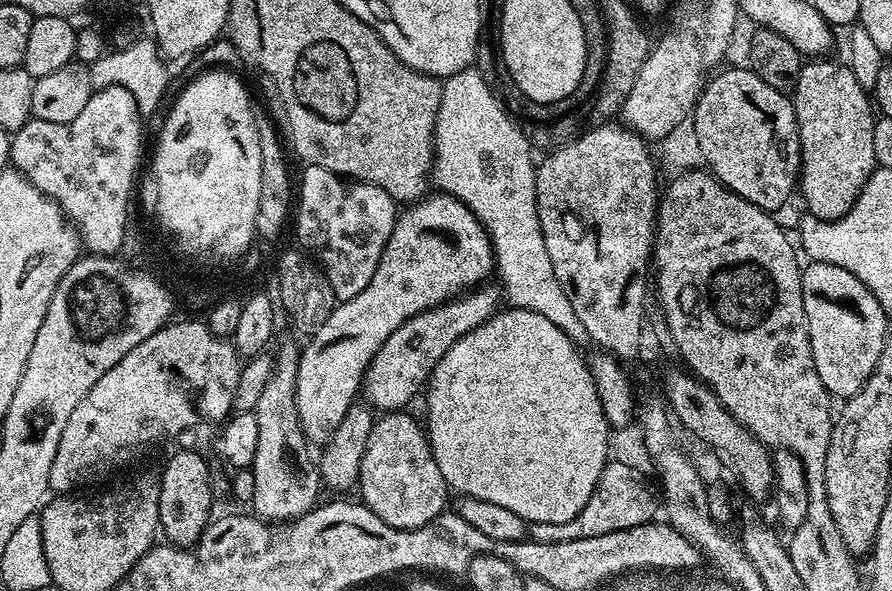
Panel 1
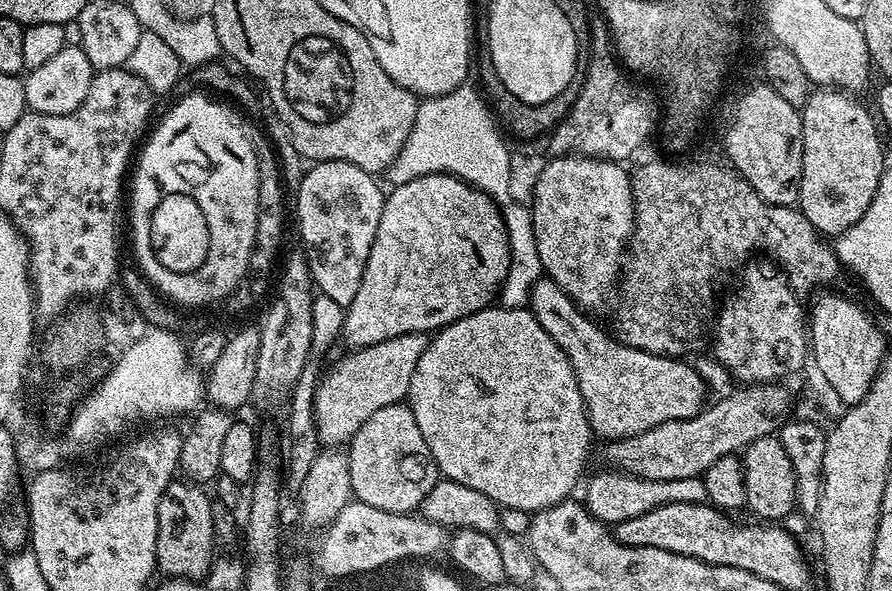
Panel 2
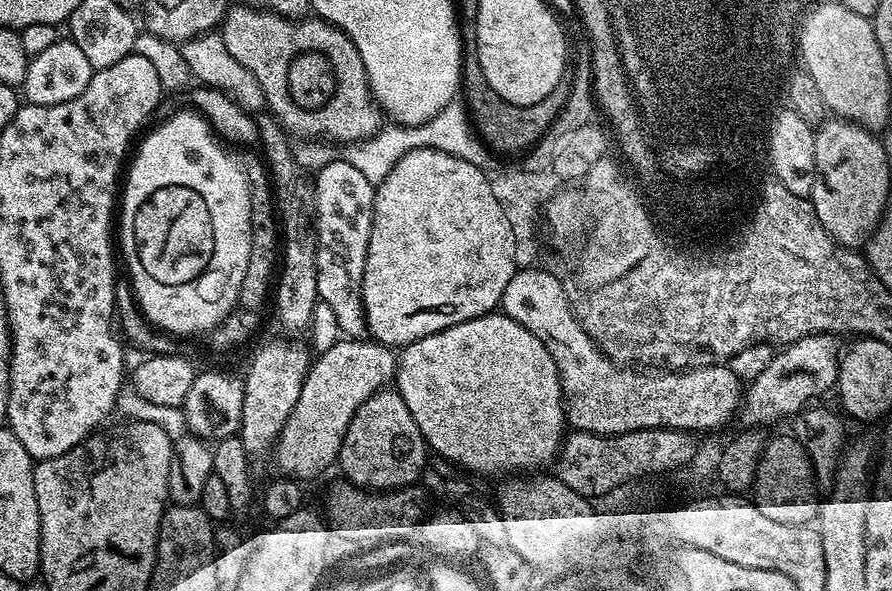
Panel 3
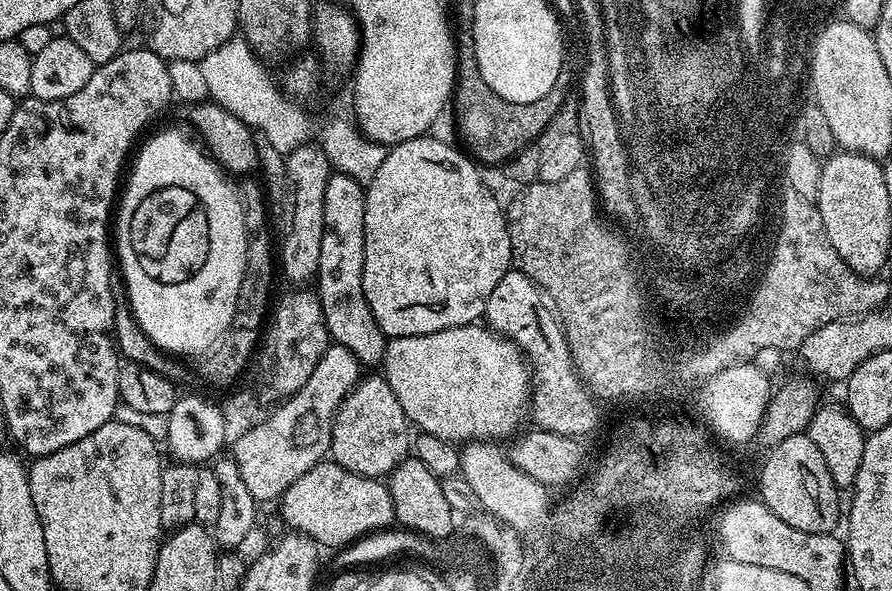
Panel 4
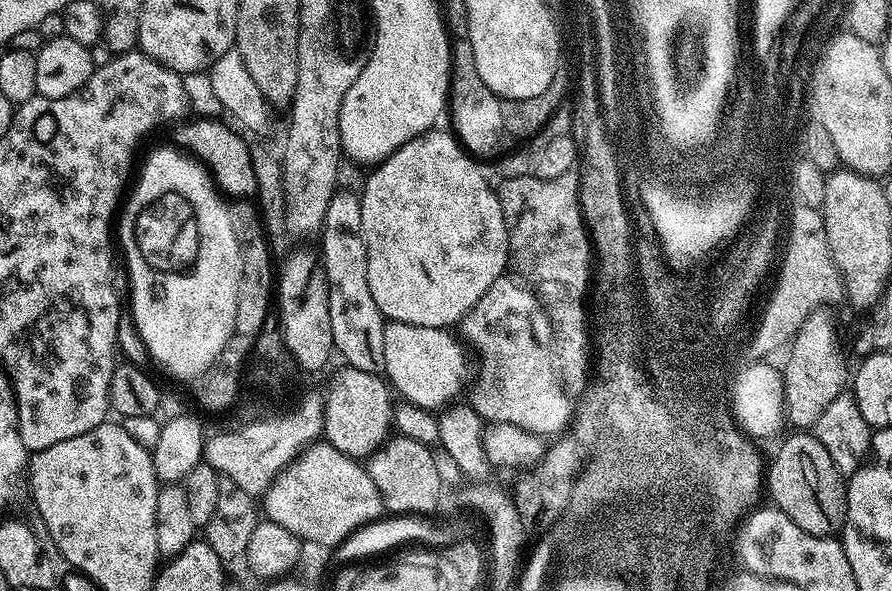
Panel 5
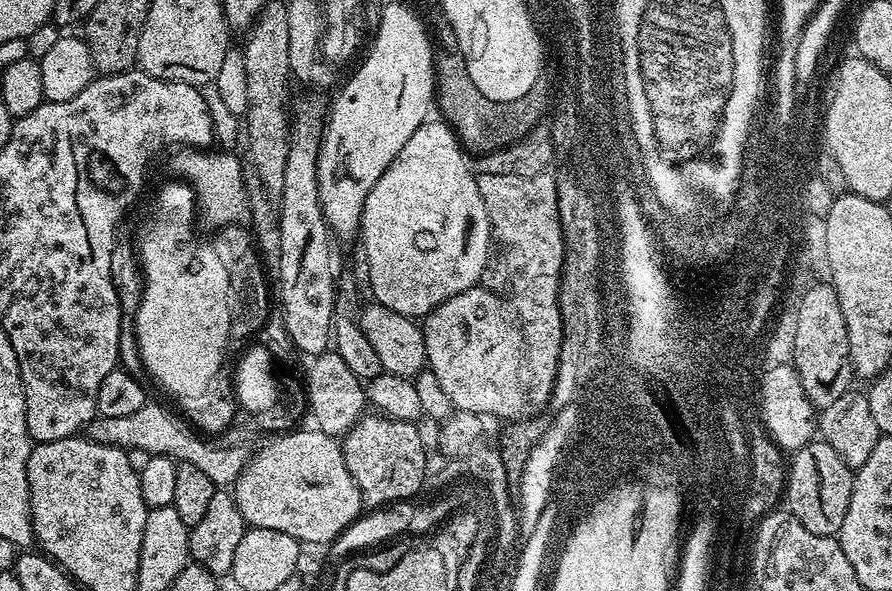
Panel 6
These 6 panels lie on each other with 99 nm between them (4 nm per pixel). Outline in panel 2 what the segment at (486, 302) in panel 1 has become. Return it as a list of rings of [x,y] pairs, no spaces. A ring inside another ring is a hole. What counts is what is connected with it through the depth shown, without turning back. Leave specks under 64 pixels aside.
[[[419,332],[383,340],[369,348],[349,351],[349,356],[334,365],[332,372],[325,371],[313,398],[313,418],[319,443],[324,446],[347,445],[372,414],[384,406],[407,401],[414,366],[418,366],[418,358],[422,358],[429,341],[427,335]]]

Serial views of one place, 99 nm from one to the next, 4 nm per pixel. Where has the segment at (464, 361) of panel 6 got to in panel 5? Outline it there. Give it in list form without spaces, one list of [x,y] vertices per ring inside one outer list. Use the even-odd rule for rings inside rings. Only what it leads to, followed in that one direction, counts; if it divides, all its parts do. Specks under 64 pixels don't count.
[[[511,275],[498,277],[460,321],[458,331],[464,335],[463,343],[469,349],[472,347],[480,359],[480,373],[470,403],[481,421],[518,426],[541,438],[559,437],[569,427],[574,404],[556,382],[550,355],[554,344],[552,326],[531,288]]]

